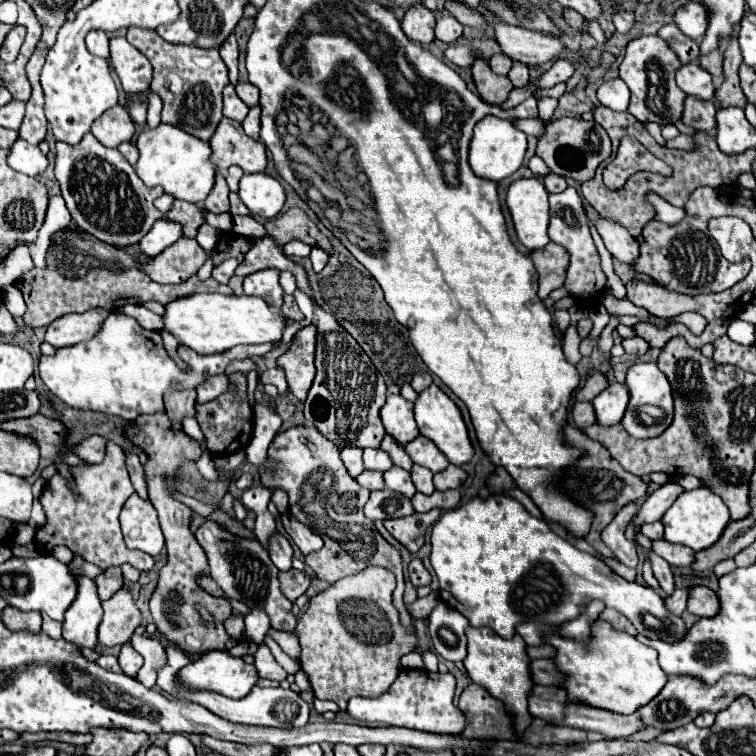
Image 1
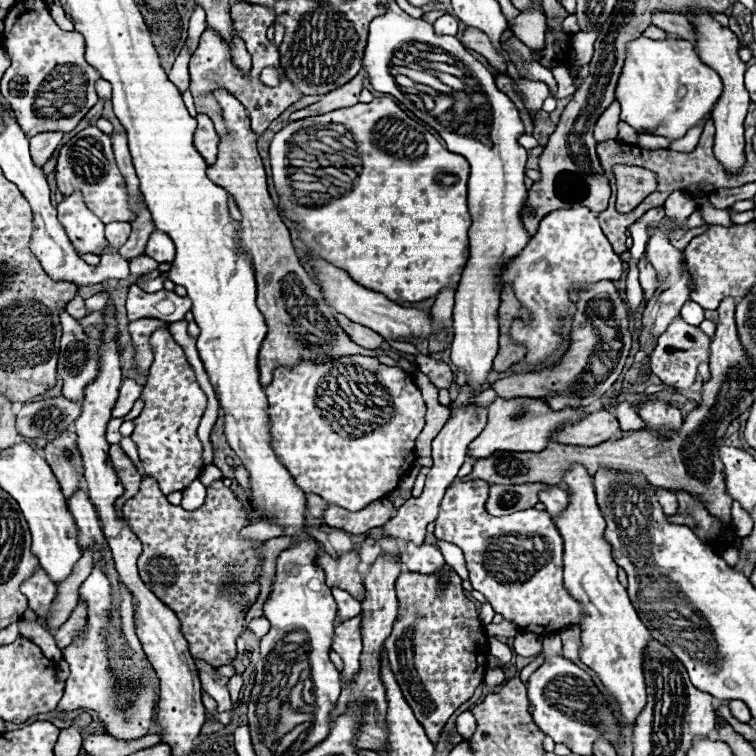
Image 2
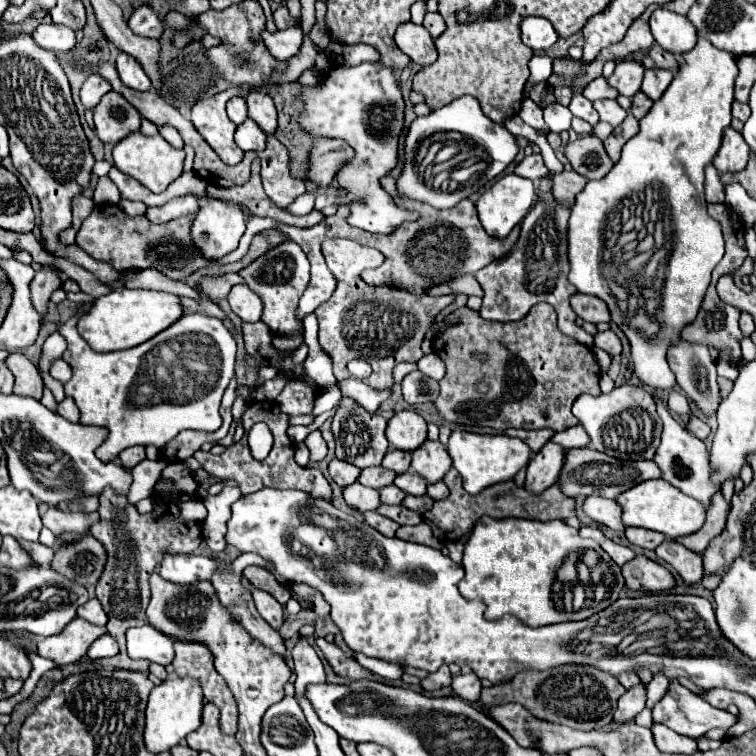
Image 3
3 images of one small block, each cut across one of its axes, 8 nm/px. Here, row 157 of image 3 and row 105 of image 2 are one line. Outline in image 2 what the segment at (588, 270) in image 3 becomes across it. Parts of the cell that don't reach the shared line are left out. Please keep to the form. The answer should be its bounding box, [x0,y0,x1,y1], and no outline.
[616,36,720,150]

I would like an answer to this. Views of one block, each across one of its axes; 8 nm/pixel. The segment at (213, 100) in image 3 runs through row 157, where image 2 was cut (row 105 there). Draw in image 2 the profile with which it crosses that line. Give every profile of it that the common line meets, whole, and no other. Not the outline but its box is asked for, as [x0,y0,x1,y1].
[206,88,376,388]

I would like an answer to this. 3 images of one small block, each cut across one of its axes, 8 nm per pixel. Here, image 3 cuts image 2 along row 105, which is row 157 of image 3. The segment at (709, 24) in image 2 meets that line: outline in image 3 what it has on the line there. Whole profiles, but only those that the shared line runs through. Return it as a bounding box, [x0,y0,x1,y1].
[712,128,750,174]

